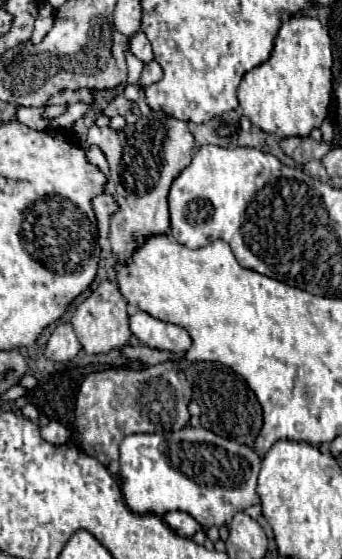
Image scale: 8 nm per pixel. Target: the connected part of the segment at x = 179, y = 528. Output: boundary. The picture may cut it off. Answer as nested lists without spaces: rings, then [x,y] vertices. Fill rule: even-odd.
[[[173,511],[173,513],[165,513],[163,515],[165,523],[181,537],[193,537],[201,525],[189,515],[189,513],[183,513],[183,511]]]

